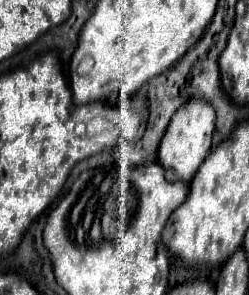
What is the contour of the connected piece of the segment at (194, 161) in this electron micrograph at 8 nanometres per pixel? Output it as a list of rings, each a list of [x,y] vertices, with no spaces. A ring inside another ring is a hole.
[[[190,100],[172,116],[170,126],[160,142],[158,158],[164,168],[174,170],[178,180],[190,182],[198,166],[202,164],[202,158],[206,158],[206,154],[210,152],[212,134],[214,134],[214,118],[216,118],[214,108],[206,100]]]

